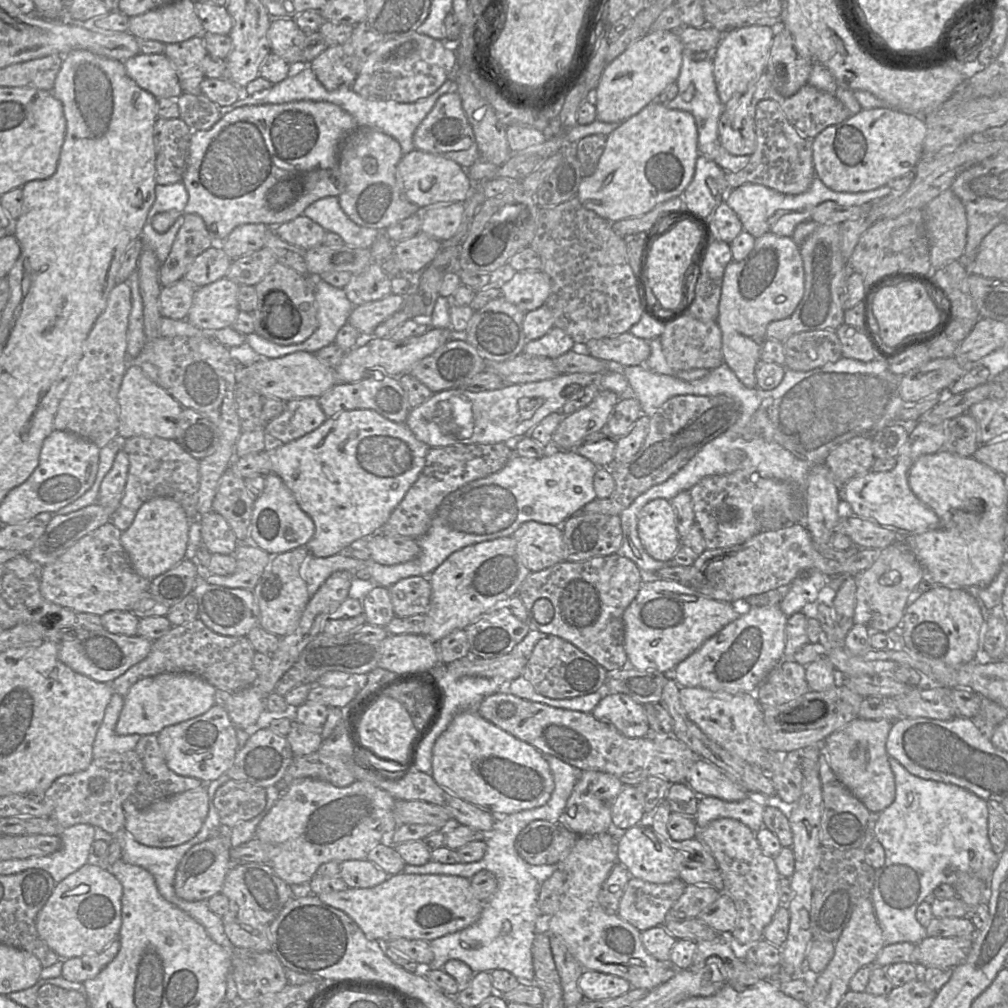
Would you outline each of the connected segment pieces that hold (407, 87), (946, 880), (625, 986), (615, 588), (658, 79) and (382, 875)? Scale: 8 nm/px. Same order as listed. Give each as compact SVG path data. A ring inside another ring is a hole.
M413 31L382 43L372 52L351 88L366 99L412 103L436 92L456 67L457 55L451 44Z
M892 757L889 758L889 763L894 774L896 795L893 803L876 816L875 839L880 842L884 848L885 863L881 868L875 870L875 882L872 889L871 899L878 924L882 930L885 945L892 945L901 942L917 944L928 937L926 928L922 926L916 919L916 910L918 906L924 900L930 900L931 902L932 893L939 885L949 884L954 886L957 880L957 872L973 872L976 876L986 881L988 886L990 886L990 880L997 865L999 856L996 855L993 851L990 840L988 838L988 817L990 808L983 799L974 793L954 784L926 780L914 776Z
M584 970L578 980L578 987L584 999L593 1001L614 999L631 989L627 980L595 970Z
M615 553L596 556L584 561L562 561L530 573L519 586L517 594L527 613L527 623L544 635L558 636L593 658L607 671L623 667L628 660L624 648L623 613L636 597L646 575L630 559Z
M659 30L649 32L628 47L604 69L592 99L596 107L596 119L605 123L623 122L639 113L649 103L658 101L660 93L676 82L682 64L683 44L677 31Z
M367 859L341 862L339 876L349 888L371 888L388 879L384 870Z

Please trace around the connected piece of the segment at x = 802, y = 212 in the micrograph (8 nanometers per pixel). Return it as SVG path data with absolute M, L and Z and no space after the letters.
M815 175L808 190L799 195L786 195L760 184L746 183L730 190L725 196L725 202L737 214L742 222L743 229L755 239L766 233L792 237L796 226L801 222L811 220L813 209L825 201L833 201L845 207L861 206L880 199L891 192L891 189L887 185L867 192L835 192L829 189Z

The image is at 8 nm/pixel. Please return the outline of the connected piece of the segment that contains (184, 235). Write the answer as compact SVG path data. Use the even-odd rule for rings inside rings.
M192 213L184 214L183 217L184 223L176 235L167 259L160 267L162 287L182 280L194 260L215 244L213 234L200 215Z

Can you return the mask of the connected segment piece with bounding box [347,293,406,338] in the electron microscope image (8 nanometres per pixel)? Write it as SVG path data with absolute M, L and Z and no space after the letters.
M391 293L380 300L354 306L347 322L358 329L364 338L373 337L375 328L399 311L405 301L405 296Z

